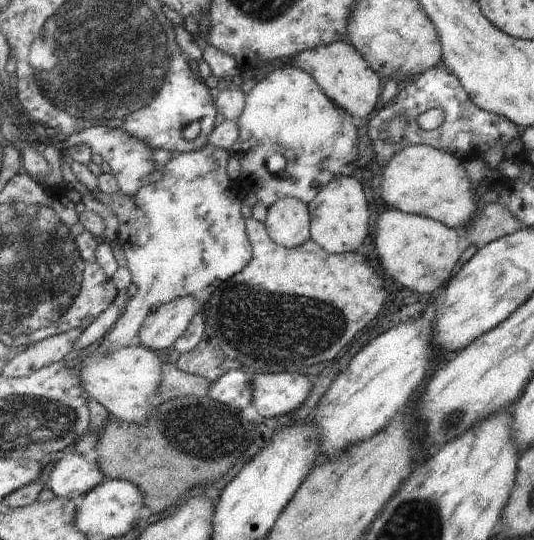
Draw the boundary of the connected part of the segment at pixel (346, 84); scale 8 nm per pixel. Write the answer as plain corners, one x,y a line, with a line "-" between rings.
332,43
323,45
310,51
304,51
302,55
296,55
291,64
297,68
303,68
323,88
324,93
335,100
354,118
366,119
370,113
378,110
378,101
382,95
382,83
376,75
375,69
364,59
364,55
351,43

